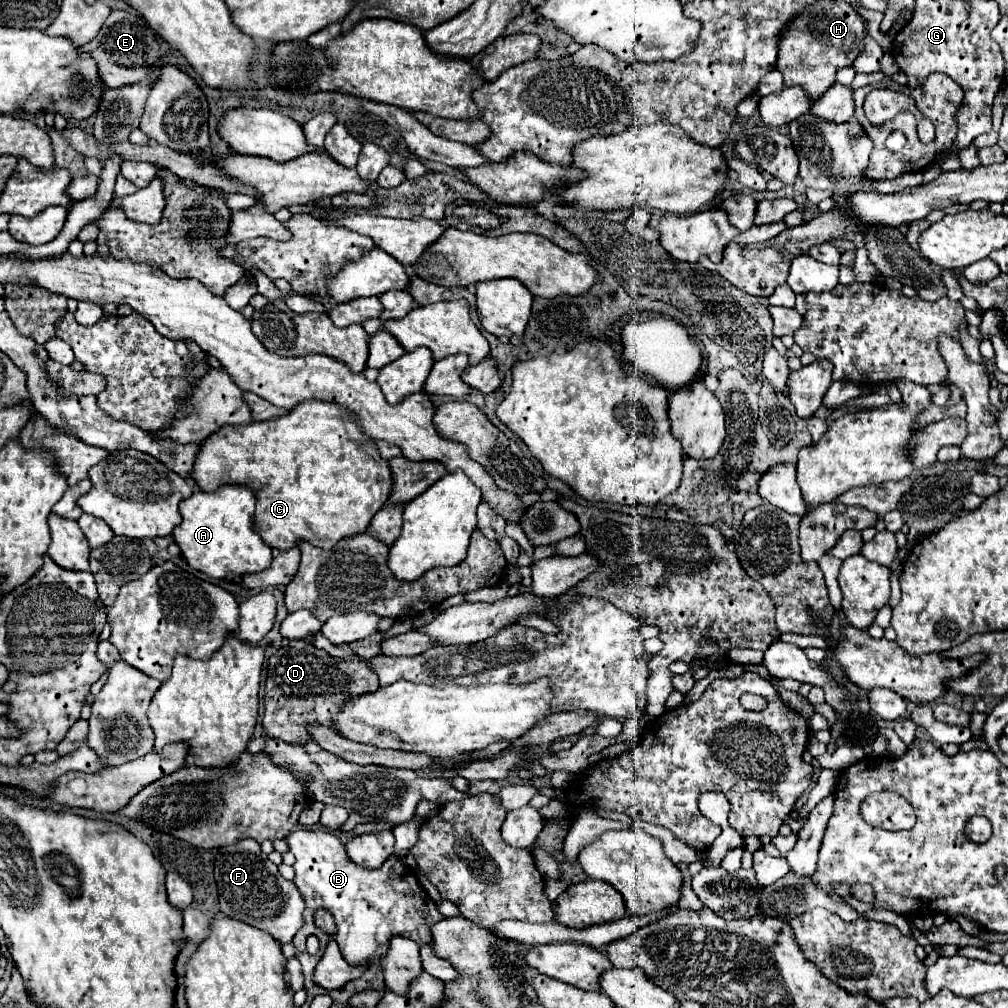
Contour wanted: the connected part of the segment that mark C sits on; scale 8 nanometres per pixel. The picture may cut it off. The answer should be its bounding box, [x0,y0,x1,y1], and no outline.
[192,400,392,550]

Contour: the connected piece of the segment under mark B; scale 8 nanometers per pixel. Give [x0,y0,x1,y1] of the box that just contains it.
[284,830,442,948]

